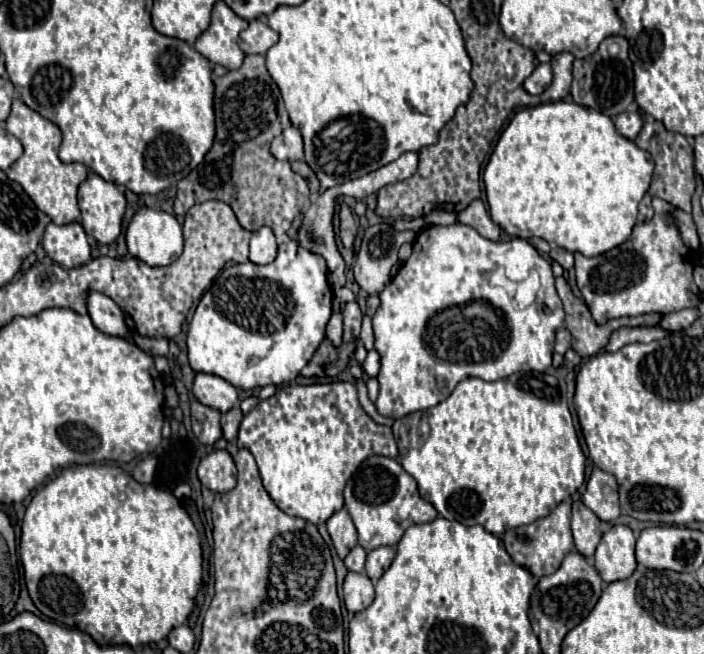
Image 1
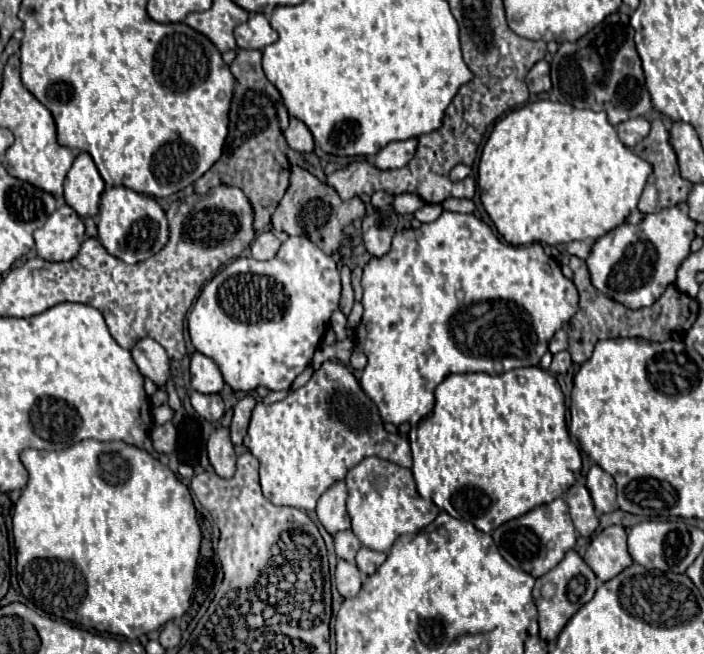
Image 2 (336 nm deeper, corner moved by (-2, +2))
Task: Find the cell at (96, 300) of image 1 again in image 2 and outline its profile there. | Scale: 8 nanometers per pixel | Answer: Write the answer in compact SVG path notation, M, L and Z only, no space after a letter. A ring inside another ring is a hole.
M140 339L132 349L132 359L144 377L152 379L158 389L166 389L166 381L172 377L172 373L170 357L162 345L158 345L154 339Z

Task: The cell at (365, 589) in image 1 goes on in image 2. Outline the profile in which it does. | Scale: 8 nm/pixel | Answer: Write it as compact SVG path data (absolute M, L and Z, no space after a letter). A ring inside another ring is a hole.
M338 559L336 565L336 587L342 597L356 597L362 585L362 575L356 567L356 563L348 563Z

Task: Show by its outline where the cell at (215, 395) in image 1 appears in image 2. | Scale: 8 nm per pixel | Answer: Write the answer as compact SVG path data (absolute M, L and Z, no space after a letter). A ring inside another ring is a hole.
M198 351L192 355L190 375L192 375L192 387L200 393L220 393L224 387L222 373L220 373L218 365L214 363L214 359L210 359Z

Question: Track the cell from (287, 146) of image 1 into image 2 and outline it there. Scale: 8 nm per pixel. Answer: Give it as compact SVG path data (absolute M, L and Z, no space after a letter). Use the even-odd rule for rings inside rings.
M294 117L290 119L290 127L284 131L284 137L288 145L300 153L310 153L314 149L314 139L310 129L306 129L306 125Z

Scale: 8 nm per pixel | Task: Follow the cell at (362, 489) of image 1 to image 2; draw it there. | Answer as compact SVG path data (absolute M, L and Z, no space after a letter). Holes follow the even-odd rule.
M366 457L352 467L346 475L346 485L352 531L364 547L374 551L388 551L402 533L416 533L424 529L440 513L434 501L426 501L418 495L410 469L378 457Z

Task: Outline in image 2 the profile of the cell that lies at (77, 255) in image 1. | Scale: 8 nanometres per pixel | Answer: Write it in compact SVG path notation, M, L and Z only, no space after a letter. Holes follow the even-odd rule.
M60 205L48 217L46 225L34 233L34 241L36 241L38 257L42 257L44 261L70 261L76 257L76 253L80 251L80 245L84 243L84 223L72 207Z

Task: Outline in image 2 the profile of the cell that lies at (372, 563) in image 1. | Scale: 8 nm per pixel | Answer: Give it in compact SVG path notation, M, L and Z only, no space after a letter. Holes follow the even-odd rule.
M362 547L356 555L356 565L364 575L372 575L384 561L386 561L386 553L372 551L368 547Z

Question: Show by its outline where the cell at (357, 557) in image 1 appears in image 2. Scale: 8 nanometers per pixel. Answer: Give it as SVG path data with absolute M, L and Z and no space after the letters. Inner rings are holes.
M346 529L342 533L334 533L334 547L336 547L336 555L340 559L352 563L362 545L360 545L358 537L350 529Z

